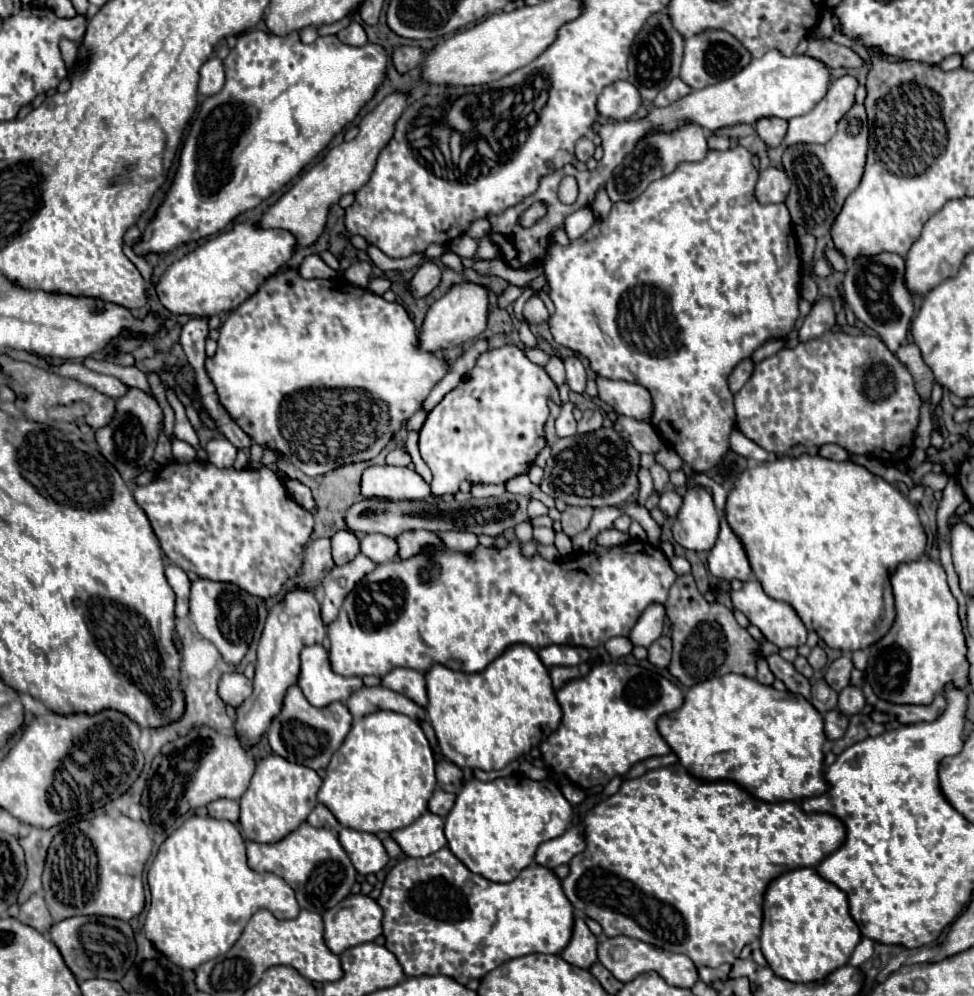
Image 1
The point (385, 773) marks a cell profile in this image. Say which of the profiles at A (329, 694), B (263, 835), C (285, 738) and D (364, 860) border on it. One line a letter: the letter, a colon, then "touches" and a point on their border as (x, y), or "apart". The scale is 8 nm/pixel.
A: apart
B: touches (317, 791)
C: touches (340, 744)
D: touches (358, 829)

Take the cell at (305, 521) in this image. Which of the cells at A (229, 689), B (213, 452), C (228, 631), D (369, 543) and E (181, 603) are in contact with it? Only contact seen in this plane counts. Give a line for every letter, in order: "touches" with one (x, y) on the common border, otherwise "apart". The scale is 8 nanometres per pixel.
A: apart
B: touches (218, 466)
C: touches (230, 583)
D: apart
E: touches (179, 566)

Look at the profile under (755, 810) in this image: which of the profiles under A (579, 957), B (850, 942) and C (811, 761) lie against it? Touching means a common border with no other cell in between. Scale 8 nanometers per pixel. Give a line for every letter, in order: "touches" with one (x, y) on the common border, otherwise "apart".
A: touches (581, 913)
B: touches (766, 888)
C: touches (736, 785)

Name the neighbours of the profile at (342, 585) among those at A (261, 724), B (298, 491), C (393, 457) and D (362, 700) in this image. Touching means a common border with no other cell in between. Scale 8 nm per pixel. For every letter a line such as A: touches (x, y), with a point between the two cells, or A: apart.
A: touches (320, 612)
B: apart
C: apart
D: apart

